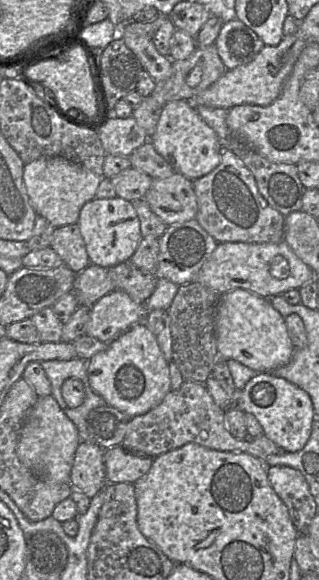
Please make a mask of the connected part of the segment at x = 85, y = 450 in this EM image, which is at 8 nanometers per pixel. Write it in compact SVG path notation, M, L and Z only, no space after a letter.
M81 442L74 455L70 484L90 499L108 483L105 475L104 451L95 442Z

